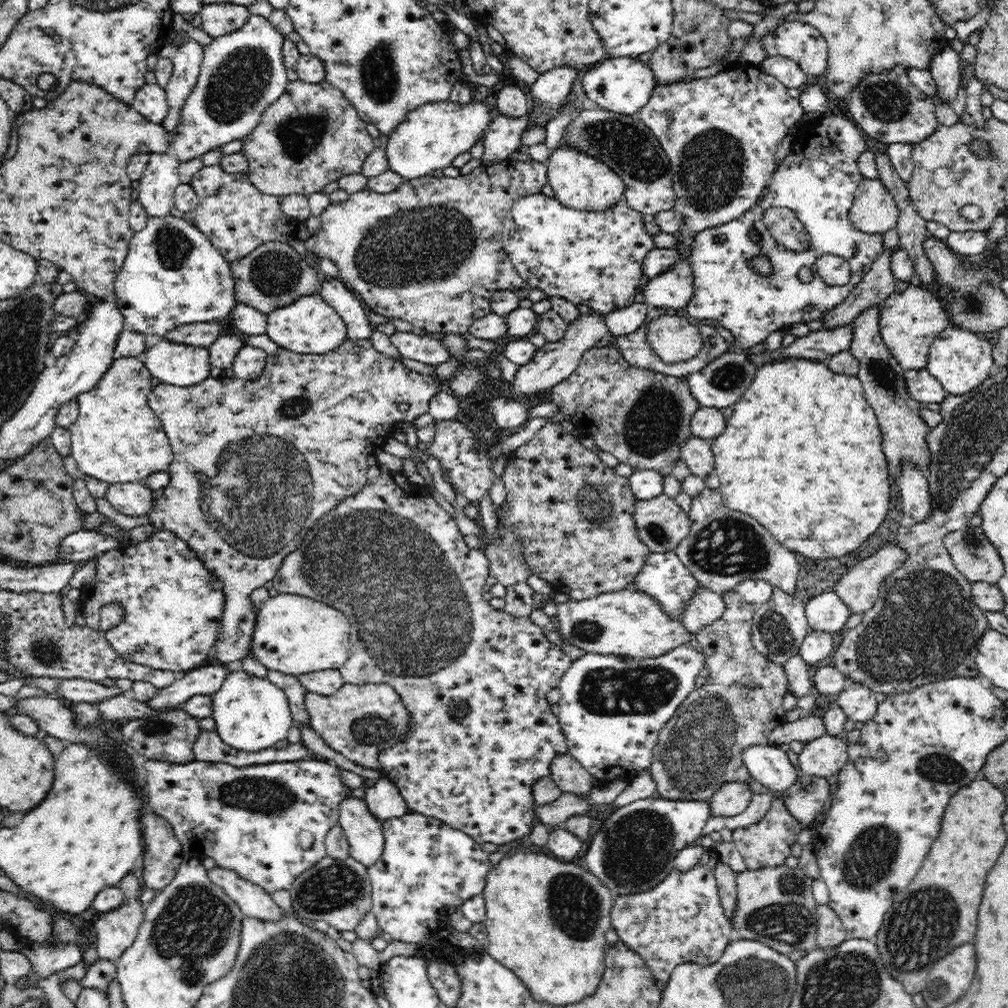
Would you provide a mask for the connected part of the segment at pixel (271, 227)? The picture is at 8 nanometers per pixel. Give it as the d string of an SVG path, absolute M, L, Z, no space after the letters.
M220 163L204 165L192 176L189 185L198 195L199 203L188 214L197 229L206 235L212 247L228 264L248 257L267 243L286 245L292 238L297 238L298 219L284 214L280 207L281 197L262 193L262 190L250 181L249 174L245 171L228 173L222 169Z

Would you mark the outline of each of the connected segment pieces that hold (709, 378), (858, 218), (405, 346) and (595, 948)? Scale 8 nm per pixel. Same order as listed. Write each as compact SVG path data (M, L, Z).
M736 350L716 358L702 370L690 374L686 378L690 392L700 406L720 409L735 405L742 398L754 381L758 370L759 368L746 357L746 353Z
M862 179L854 196L849 219L856 230L884 234L897 226L899 208L879 179Z
M397 331L389 336L393 345L404 358L418 360L424 364L438 365L451 358L447 348L439 341L437 335L418 331Z
M533 848L509 850L492 866L483 890L488 947L486 952L513 970L533 994L534 1001L565 1005L593 995L605 966L605 934L611 927L614 897L598 877L568 861L536 854Z

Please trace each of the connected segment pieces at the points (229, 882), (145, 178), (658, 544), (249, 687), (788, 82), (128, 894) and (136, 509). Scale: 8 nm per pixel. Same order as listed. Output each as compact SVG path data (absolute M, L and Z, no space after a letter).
M217 866L208 870L207 875L238 903L243 917L274 921L274 918L284 915L284 910L275 903L270 893L256 883L242 879L236 871Z
M171 151L149 153L149 160L138 184L137 200L152 218L170 216L175 207L174 190L181 183L178 176L180 162Z
M664 493L660 496L638 500L635 504L635 512L633 515L636 525L638 537L642 543L648 545L650 552L652 551L675 551L677 544L687 537L691 528L691 520L687 513L680 506Z
M243 670L230 671L211 699L215 731L223 742L237 750L258 752L266 750L266 747L275 747L277 742L287 738L294 721L284 690L266 677L258 678Z
M782 55L767 56L761 62L761 69L769 76L776 77L786 88L802 89L806 84L807 74L790 57Z
M132 871L117 884L125 896L125 904L102 914L95 922L98 957L117 964L124 950L130 948L144 919L140 896L140 880Z
M139 481L110 484L105 498L116 511L132 518L149 514L156 501L152 487Z

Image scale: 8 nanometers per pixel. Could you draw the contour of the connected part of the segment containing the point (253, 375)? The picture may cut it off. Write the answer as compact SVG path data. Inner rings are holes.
M246 344L238 350L229 374L244 381L256 381L264 373L267 356L264 350Z

